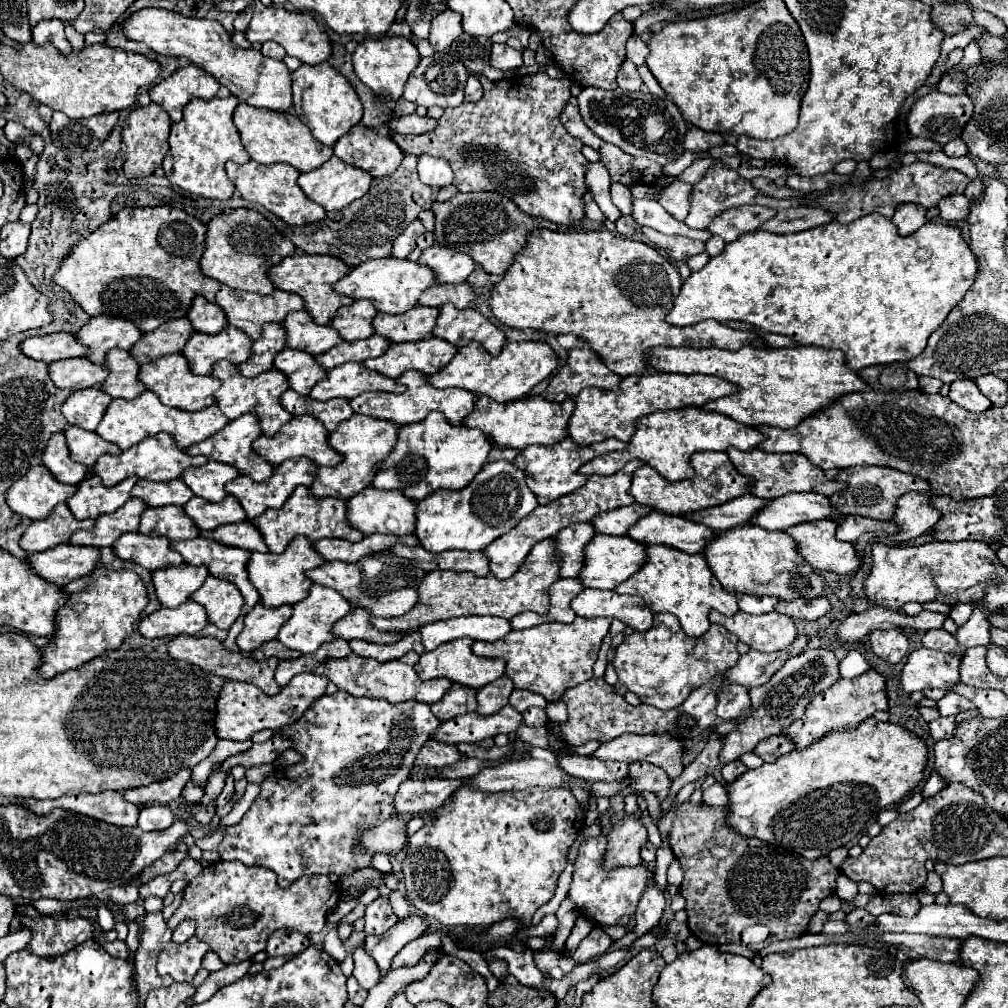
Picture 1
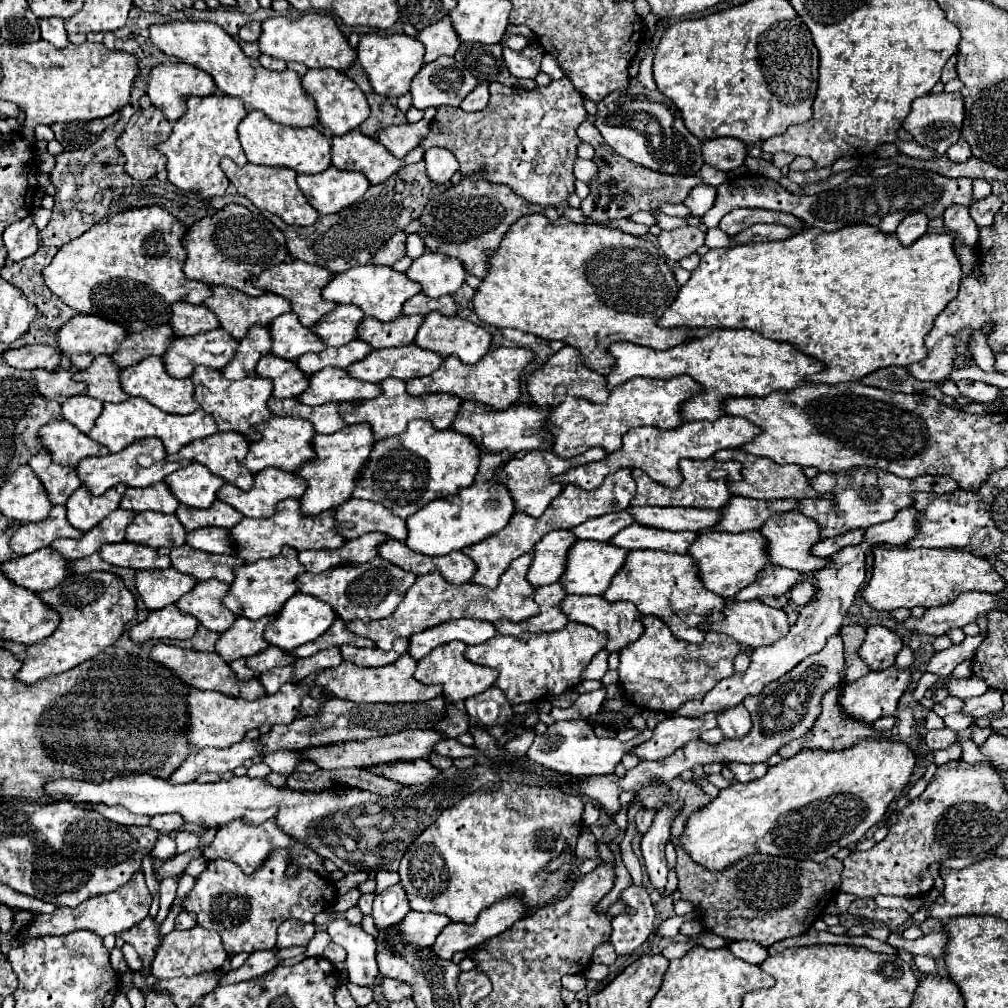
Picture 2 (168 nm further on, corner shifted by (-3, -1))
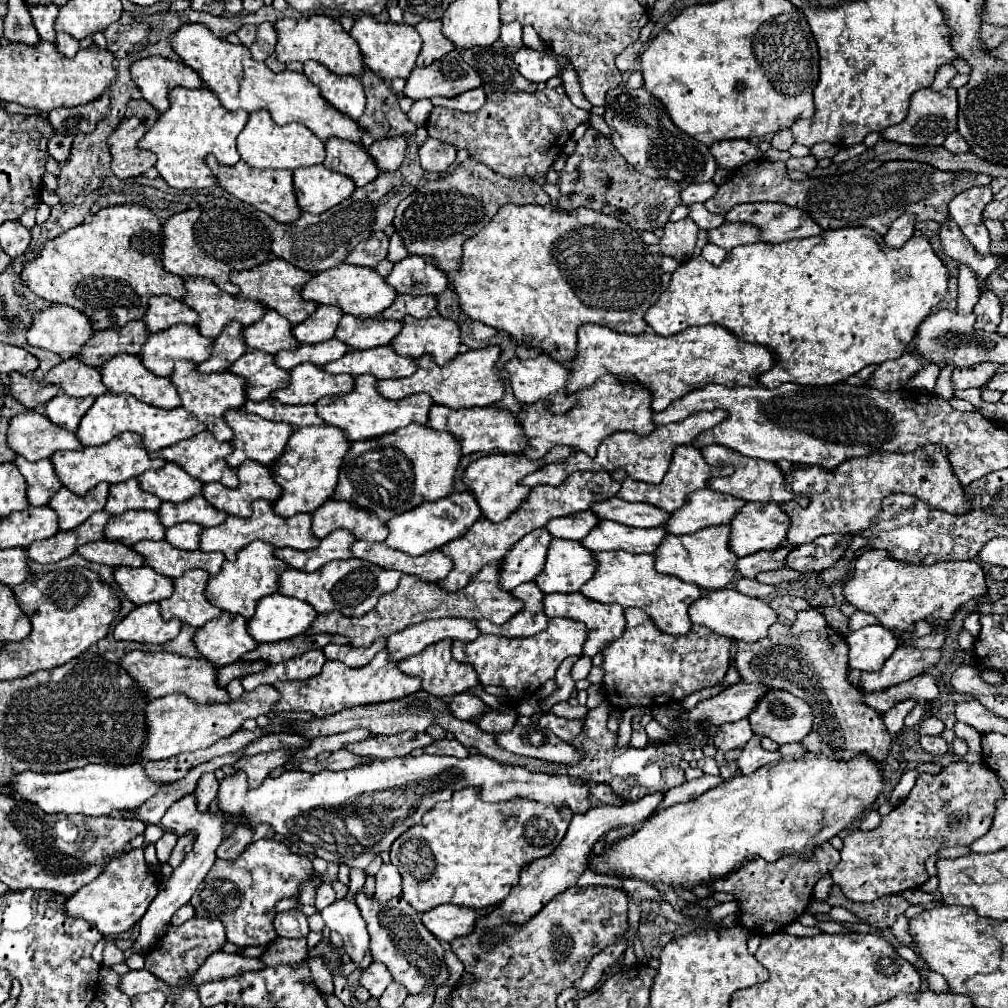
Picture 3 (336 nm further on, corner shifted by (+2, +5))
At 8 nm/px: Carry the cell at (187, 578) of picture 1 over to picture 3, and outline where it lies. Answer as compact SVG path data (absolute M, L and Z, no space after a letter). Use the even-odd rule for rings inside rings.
M120 566L114 570L114 580L128 600L136 606L148 602L160 602L172 596L172 580L150 570L148 566L128 568Z

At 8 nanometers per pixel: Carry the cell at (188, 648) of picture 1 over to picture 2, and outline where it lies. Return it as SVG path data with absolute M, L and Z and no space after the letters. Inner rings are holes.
M157 644L151 650L151 658L159 664L163 664L165 668L173 670L183 682L187 682L189 686L195 686L199 690L217 690L229 696L241 696L247 700L255 700L261 698L265 694L259 678L249 678L249 680L241 680L227 662L223 662L223 658L219 658L217 652L197 652L197 650L183 650L179 646L171 646L171 644Z

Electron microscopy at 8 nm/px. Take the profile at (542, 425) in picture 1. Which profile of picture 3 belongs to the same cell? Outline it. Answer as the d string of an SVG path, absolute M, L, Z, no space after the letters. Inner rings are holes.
M434 404L428 412L426 426L432 430L450 432L458 440L458 444L462 446L462 456L468 456L474 452L488 452L488 450L502 450L502 452L518 454L526 446L524 430L516 422L516 418L510 412L494 408L494 406L452 410L452 408L446 408L442 404Z

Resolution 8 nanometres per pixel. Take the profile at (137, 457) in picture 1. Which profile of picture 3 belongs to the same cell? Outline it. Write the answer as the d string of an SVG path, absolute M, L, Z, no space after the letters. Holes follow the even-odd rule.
M124 432L118 438L102 444L102 446L88 446L78 452L56 452L50 458L50 462L54 464L56 476L60 478L62 486L66 486L70 492L74 492L78 496L86 494L100 482L108 482L108 484L124 482L124 480L140 476L142 472L146 472L150 468L156 470L166 464L162 458L150 458L148 452L142 448L140 436L134 432Z

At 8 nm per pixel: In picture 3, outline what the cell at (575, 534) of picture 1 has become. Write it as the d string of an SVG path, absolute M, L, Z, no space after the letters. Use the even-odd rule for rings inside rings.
M538 528L526 534L510 552L506 552L504 560L500 562L500 588L512 590L518 584L532 582L544 568L546 550L552 536L546 528Z

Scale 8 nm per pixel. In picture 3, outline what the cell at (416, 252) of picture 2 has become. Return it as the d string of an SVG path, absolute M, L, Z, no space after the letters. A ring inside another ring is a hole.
M392 234L392 236L390 236L390 246L388 246L388 256L386 256L386 260L390 260L392 264L396 264L398 260L402 260L402 258L406 258L406 256L408 256L408 252L406 252L406 248L404 248L402 238L400 238L398 234Z

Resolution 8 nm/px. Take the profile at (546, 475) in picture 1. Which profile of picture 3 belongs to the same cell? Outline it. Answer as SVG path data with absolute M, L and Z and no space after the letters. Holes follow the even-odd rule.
M554 448L550 452L546 452L544 458L540 460L528 460L520 454L490 454L490 456L482 456L478 460L474 460L464 476L462 476L462 482L468 486L468 490L472 490L474 498L478 498L478 504L482 508L482 516L488 518L490 522L500 522L500 520L506 520L506 516L510 516L520 504L522 500L528 496L530 488L526 486L520 486L518 482L532 474L534 470L546 466L546 464L552 464L552 462L562 462L566 460L574 450L572 448Z

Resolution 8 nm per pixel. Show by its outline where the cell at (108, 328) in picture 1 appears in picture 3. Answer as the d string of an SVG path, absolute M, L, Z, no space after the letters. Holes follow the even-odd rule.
M52 304L34 314L32 326L26 332L26 340L30 346L70 358L80 352L92 334L94 328L82 312L70 306Z

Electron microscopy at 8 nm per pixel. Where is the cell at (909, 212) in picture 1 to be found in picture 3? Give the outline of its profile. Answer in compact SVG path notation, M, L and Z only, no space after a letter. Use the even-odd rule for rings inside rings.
M902 214L898 220L892 222L888 234L884 236L884 244L890 248L902 248L906 240L910 240L914 234L914 216Z

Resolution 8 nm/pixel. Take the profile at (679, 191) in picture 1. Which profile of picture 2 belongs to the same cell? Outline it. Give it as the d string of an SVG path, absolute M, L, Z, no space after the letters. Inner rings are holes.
M699 184L691 190L691 194L687 194L687 198L683 200L683 204L691 210L693 216L703 216L715 202L715 188L707 186L707 184Z

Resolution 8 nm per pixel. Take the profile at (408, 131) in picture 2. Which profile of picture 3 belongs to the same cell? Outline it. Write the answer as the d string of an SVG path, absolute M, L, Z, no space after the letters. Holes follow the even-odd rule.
M388 138L374 142L366 152L374 158L376 166L380 172L394 172L404 160L404 150L406 150L406 140L404 138Z

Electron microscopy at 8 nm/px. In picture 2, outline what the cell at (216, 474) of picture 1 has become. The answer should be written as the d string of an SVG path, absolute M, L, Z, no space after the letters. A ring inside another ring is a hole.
M197 462L169 474L165 482L181 504L195 508L211 506L217 496L217 490L225 484L221 478L215 478L207 470L207 466L199 466Z

